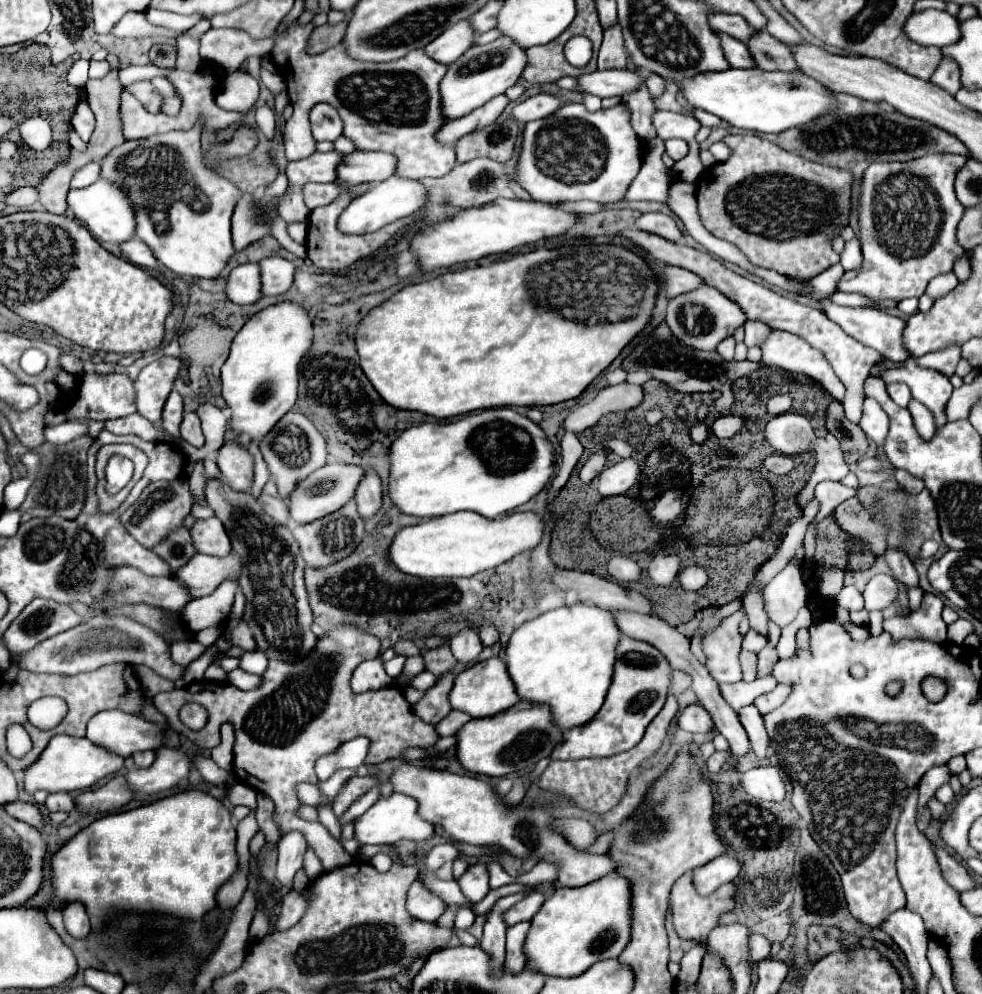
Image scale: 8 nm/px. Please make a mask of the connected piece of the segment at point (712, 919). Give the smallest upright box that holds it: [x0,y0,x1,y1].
[671,873,735,941]

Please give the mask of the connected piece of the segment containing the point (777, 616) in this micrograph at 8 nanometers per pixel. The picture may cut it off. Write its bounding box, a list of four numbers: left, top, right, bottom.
[765,547,807,627]

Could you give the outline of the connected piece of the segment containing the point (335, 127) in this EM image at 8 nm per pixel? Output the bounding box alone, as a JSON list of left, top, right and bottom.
[310,103,343,141]

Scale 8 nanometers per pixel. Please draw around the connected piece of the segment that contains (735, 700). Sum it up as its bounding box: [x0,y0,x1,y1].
[719,675,775,711]

